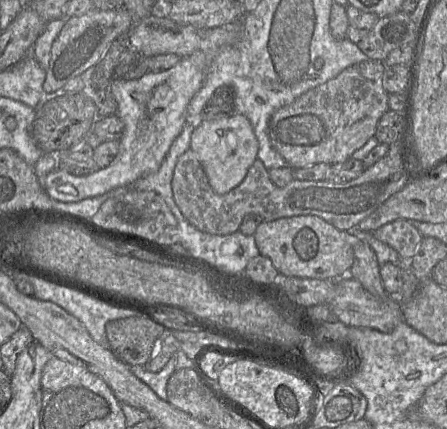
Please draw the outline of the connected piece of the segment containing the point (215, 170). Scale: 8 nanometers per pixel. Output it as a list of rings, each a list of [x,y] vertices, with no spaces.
[[[232,113],[201,121],[192,133],[191,149],[196,153],[212,189],[223,195],[243,181],[257,159],[259,143],[249,119],[243,114]]]

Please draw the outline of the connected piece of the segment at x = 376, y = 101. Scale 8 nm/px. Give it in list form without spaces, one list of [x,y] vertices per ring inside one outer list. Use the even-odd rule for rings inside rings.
[[[366,60],[344,69],[335,78],[320,84],[292,103],[278,109],[271,116],[268,135],[273,148],[280,153],[291,168],[303,168],[316,163],[344,162],[375,136],[378,121],[389,110],[388,93],[383,87],[385,66],[382,61]]]

